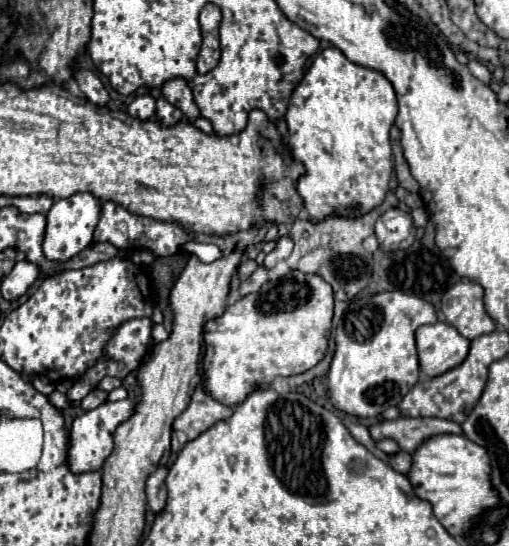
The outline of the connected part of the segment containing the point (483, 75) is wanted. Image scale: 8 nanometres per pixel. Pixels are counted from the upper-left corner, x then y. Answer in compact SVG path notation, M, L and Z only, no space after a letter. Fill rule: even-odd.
M470 60L468 62L468 68L472 70L472 74L478 78L478 80L482 80L482 82L486 82L486 84L490 84L490 80L492 80L492 76L490 76L490 72L486 70L486 66L482 64L482 62L478 62L478 60Z

